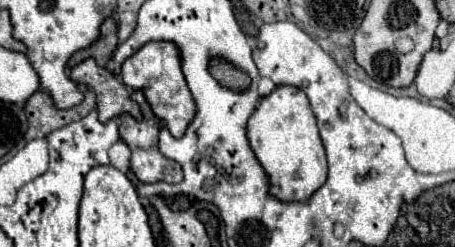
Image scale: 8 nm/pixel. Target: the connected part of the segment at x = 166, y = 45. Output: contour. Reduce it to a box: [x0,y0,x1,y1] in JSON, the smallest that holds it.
[121,42,195,138]

